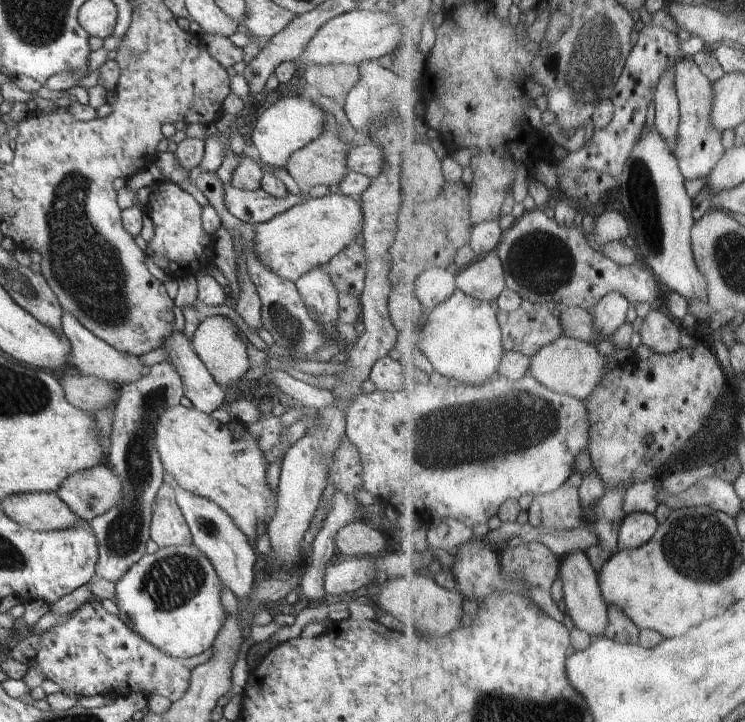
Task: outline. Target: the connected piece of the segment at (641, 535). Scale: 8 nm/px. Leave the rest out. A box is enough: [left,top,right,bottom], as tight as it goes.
[621,512,660,549]

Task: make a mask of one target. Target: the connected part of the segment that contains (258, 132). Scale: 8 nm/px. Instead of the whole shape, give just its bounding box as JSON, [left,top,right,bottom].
[251,95,327,169]

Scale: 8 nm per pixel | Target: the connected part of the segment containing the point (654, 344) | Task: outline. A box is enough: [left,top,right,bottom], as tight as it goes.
[641,310,682,354]

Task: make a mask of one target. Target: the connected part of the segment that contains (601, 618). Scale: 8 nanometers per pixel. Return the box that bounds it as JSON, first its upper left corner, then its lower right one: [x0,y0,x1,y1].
[562,550,612,637]

